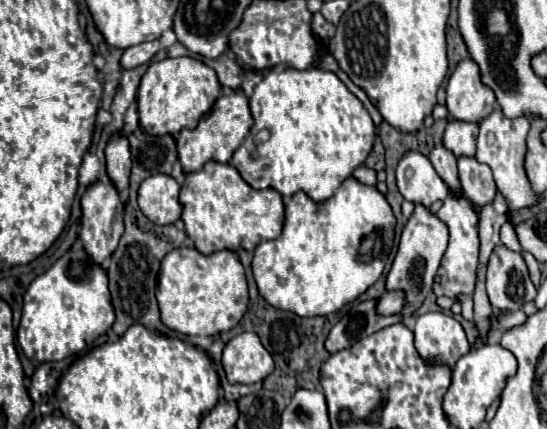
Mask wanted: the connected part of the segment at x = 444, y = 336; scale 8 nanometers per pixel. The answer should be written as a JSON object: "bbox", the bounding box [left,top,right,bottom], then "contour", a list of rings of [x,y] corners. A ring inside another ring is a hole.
{"bbox":[413,311,471,367],"contour":[[[429,311],[419,315],[413,333],[419,355],[433,365],[453,367],[457,359],[471,351],[461,323],[443,311]]]}

